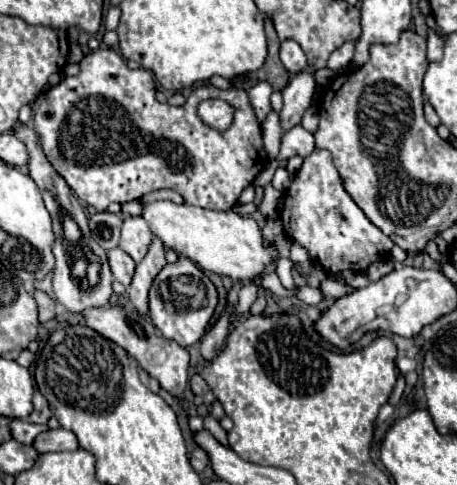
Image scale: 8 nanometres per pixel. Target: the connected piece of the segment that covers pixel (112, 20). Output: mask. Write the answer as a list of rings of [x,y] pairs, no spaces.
[[[111,6],[105,16],[104,24],[107,31],[115,30],[119,24],[121,10],[119,6]]]

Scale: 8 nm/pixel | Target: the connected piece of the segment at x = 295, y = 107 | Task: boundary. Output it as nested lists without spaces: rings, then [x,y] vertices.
[[[301,71],[291,77],[287,87],[283,89],[283,109],[281,109],[281,125],[283,129],[291,129],[301,123],[303,113],[311,105],[311,97],[315,91],[315,77],[311,71]]]

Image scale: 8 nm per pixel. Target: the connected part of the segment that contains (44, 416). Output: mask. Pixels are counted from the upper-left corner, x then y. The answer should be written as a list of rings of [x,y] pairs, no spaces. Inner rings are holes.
[[[35,391],[35,395],[33,395],[33,413],[29,415],[27,421],[31,421],[31,423],[47,423],[49,417],[51,417],[49,403],[45,401],[45,397],[39,391]]]

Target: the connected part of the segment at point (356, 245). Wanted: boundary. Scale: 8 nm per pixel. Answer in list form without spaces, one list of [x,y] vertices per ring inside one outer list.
[[[315,149],[305,157],[301,169],[297,171],[291,187],[283,197],[279,219],[291,241],[307,249],[309,257],[325,269],[327,279],[339,283],[345,283],[343,277],[337,279],[339,273],[347,269],[365,273],[371,263],[383,261],[395,245],[391,237],[375,227],[357,207],[357,203],[347,195],[327,149]]]

